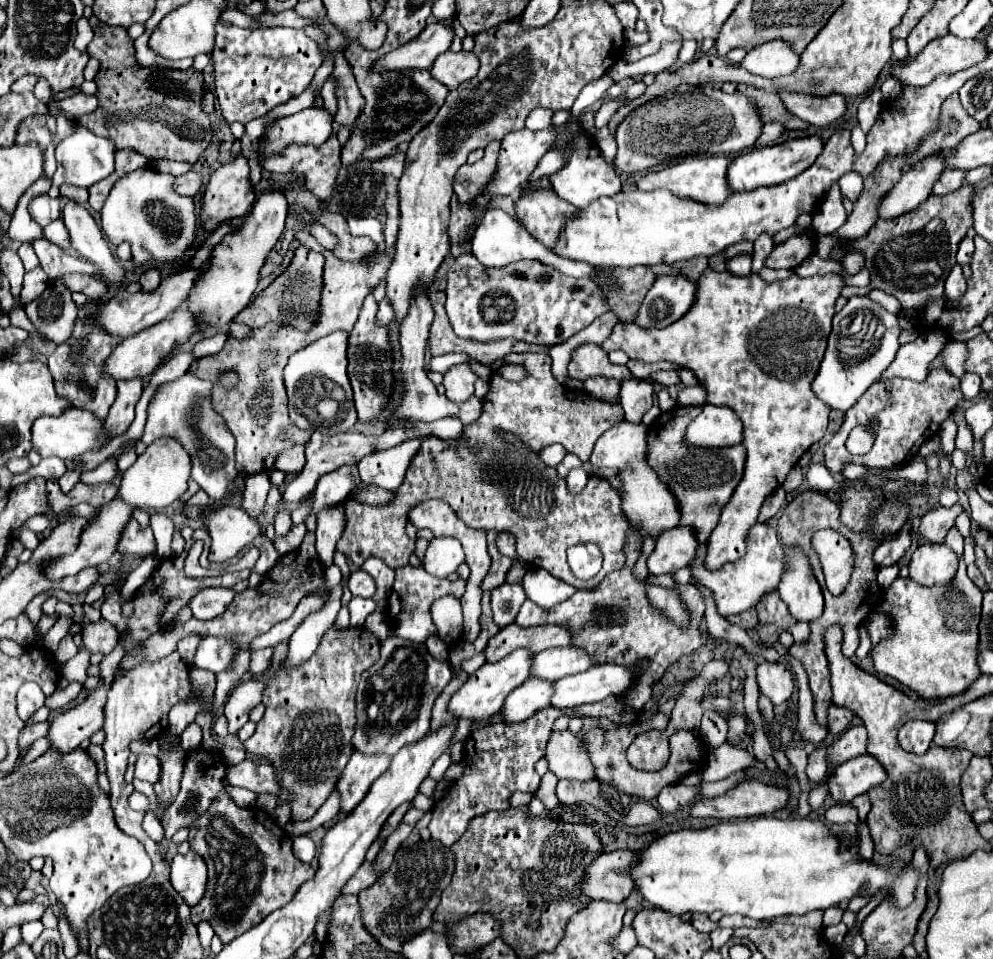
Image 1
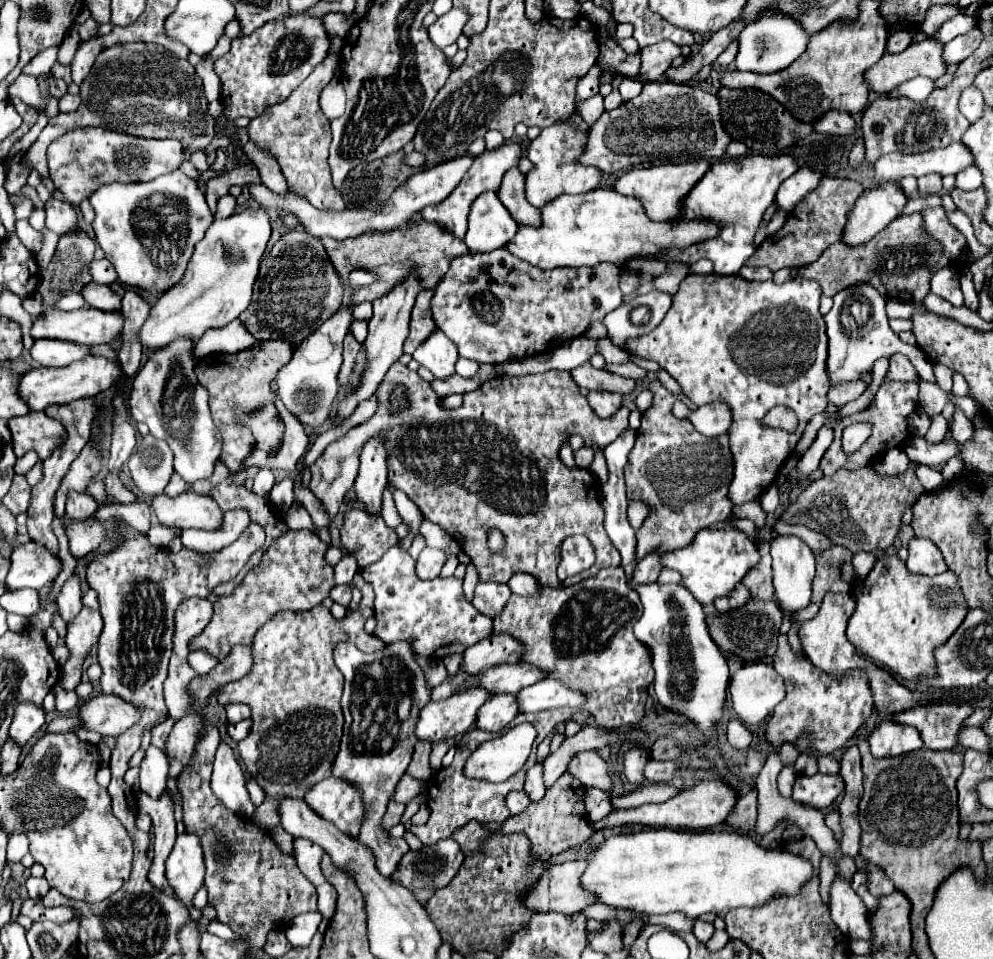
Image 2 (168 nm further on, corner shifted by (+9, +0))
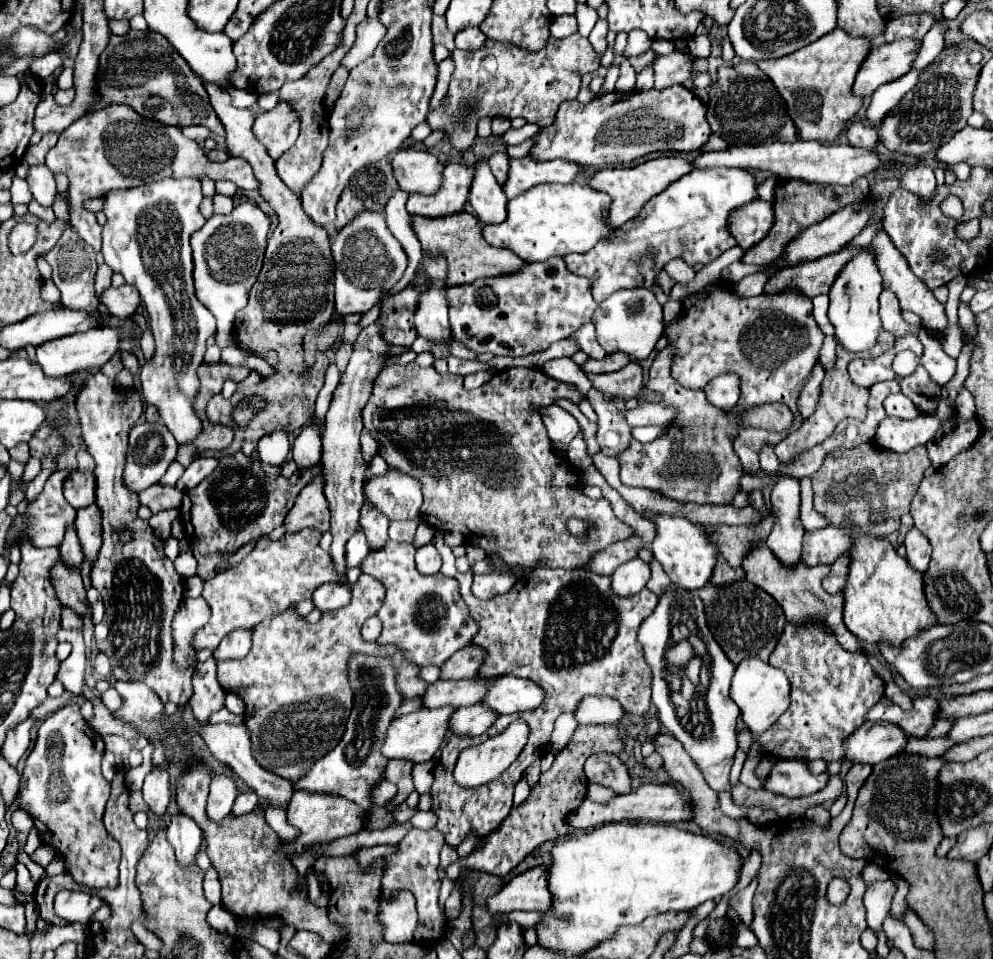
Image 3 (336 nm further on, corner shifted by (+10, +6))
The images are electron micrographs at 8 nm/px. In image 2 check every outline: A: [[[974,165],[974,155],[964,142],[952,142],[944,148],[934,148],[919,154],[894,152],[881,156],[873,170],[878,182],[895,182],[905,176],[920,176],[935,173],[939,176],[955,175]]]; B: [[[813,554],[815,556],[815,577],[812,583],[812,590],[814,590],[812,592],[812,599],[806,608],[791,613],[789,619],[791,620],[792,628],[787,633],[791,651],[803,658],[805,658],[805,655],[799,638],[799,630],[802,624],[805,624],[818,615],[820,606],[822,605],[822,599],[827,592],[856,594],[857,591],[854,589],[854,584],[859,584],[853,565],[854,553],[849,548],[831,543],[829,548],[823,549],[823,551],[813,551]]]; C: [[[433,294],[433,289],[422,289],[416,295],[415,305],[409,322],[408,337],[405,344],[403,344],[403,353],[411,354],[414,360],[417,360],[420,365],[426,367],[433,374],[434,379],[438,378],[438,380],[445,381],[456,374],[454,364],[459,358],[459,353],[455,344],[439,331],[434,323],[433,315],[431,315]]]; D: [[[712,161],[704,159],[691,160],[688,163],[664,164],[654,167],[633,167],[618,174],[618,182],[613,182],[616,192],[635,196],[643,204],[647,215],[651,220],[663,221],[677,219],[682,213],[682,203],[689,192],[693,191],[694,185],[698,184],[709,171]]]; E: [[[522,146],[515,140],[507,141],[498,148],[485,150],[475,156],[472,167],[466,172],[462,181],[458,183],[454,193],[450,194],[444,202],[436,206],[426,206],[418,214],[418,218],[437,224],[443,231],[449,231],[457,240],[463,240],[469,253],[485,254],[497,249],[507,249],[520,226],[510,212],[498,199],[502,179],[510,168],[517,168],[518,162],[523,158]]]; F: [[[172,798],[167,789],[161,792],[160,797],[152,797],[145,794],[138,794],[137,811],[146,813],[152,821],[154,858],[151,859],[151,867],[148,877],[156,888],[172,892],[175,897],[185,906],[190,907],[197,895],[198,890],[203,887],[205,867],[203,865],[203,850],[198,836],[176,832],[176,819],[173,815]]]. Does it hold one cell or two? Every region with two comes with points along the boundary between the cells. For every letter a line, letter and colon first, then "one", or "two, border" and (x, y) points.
A: one
B: one
C: two, border (438, 330), (426, 339), (412, 354)
D: one
E: two, border (496, 193), (483, 192), (471, 204), (464, 240)
F: two, border (177, 834), (172, 849), (164, 860), (165, 880), (171, 891)

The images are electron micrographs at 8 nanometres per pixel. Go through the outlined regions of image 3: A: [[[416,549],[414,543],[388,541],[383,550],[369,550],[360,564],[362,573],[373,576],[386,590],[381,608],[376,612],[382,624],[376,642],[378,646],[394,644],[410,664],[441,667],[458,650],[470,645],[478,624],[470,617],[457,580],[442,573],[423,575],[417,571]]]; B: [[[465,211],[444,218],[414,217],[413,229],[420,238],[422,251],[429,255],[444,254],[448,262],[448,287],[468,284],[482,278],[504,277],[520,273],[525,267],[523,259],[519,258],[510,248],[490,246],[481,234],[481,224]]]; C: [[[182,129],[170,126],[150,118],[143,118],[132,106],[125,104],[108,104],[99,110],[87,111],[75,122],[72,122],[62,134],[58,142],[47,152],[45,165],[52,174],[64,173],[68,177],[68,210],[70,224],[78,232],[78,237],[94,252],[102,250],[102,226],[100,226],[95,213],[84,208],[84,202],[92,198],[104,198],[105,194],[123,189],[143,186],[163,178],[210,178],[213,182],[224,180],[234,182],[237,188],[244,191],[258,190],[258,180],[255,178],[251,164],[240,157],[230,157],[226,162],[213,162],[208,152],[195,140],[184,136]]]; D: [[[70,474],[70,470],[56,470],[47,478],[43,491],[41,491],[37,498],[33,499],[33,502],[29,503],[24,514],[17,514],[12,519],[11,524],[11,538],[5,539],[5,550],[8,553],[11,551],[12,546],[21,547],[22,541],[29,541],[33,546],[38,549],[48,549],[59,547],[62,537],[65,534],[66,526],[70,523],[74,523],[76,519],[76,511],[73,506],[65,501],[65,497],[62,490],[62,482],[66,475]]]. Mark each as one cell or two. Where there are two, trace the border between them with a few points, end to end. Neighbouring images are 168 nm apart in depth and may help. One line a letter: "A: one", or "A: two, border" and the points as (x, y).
A: one
B: one
C: one
D: one

